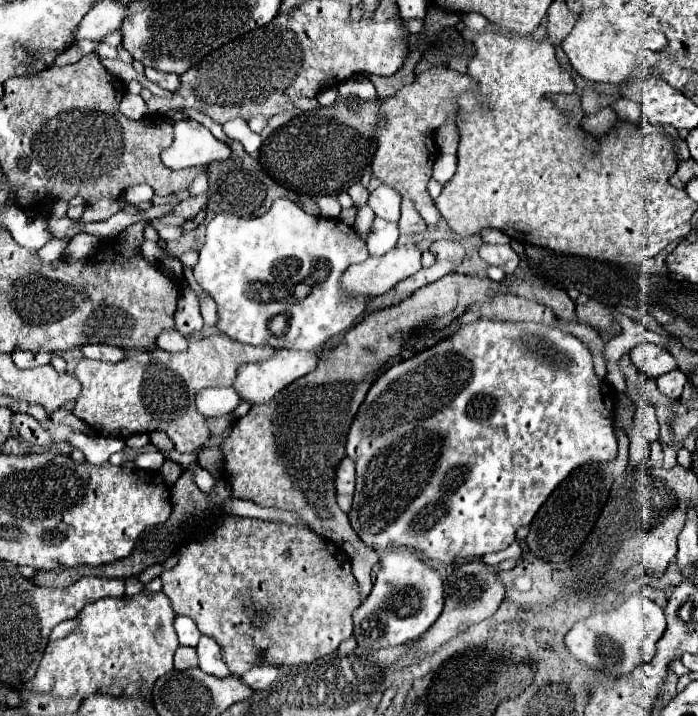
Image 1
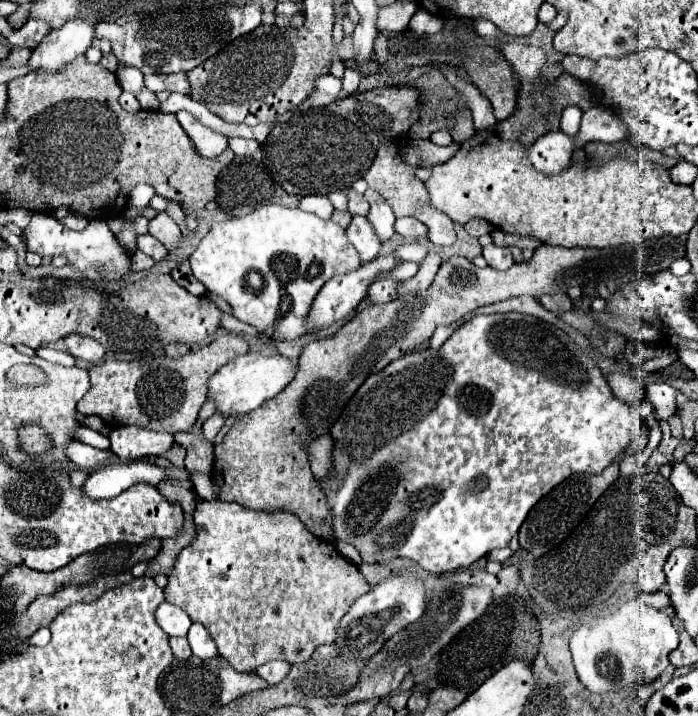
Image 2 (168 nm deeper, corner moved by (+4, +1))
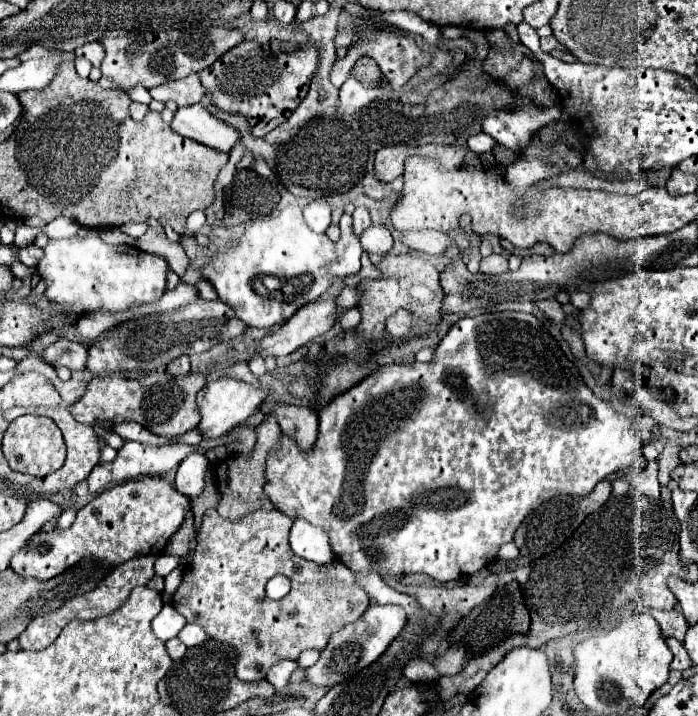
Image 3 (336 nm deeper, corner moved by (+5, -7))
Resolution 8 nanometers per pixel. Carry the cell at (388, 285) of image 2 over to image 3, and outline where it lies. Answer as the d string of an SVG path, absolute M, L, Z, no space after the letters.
M351 308L351 310L345 310L339 318L339 324L349 330L349 328L357 328L357 324L361 322L361 312L357 308Z

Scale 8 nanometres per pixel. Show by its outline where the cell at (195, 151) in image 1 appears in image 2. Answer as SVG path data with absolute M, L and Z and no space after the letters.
M180 110L180 112L176 112L176 116L178 116L178 122L182 124L182 128L186 130L186 134L196 144L196 150L202 156L214 158L214 156L220 156L228 148L228 138L224 134L210 130L208 126L198 122L190 112Z

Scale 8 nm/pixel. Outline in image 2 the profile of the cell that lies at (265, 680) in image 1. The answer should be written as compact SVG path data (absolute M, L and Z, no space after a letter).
M270 660L256 670L256 674L264 678L268 684L278 684L280 680L284 680L288 672L290 672L290 664L284 660Z

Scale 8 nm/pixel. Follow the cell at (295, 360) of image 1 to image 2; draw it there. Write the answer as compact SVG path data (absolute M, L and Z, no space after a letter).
M248 352L230 364L222 366L210 380L208 380L208 398L214 400L216 412L230 418L230 416L244 416L268 398L276 396L284 390L284 386L294 378L298 364L294 364L290 358L284 358L280 354L262 354L262 352Z

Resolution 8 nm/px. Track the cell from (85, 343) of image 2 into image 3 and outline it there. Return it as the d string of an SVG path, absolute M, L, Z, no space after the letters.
M59 340L43 352L43 360L49 364L67 366L69 370L85 370L87 368L87 348L77 342Z

